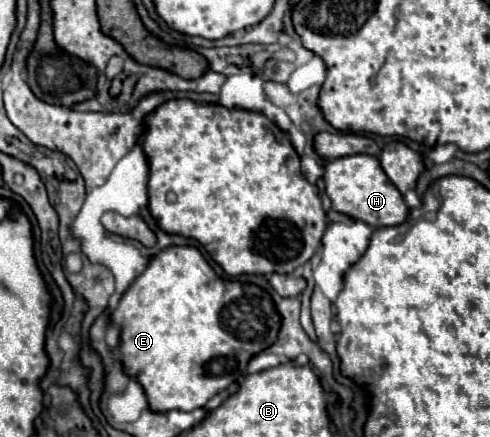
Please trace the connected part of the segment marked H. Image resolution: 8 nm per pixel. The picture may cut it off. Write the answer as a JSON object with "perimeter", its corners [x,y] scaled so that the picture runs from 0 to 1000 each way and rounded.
{"perimeter":[[[706,355],[678,364],[661,378],[661,437],[678,460],[678,478],[722,501],[735,501],[759,519],[816,515],[833,497],[833,474],[816,437],[784,400],[776,368],[755,355]]]}

